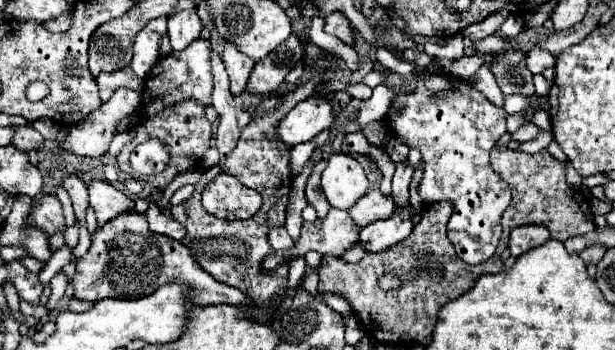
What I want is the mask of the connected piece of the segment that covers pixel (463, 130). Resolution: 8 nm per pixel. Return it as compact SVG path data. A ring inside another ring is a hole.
M417 69L417 89L413 93L401 93L395 97L393 105L401 107L399 113L389 113L387 123L397 139L403 139L409 147L417 147L423 155L423 179L419 183L419 195L431 201L451 201L453 213L447 225L447 237L455 247L455 253L469 265L483 263L493 257L499 237L501 237L501 215L511 203L509 185L491 171L489 153L505 129L505 111L493 103L487 103L479 91L469 87L469 83L449 77L437 75L435 79L427 79L421 69Z

